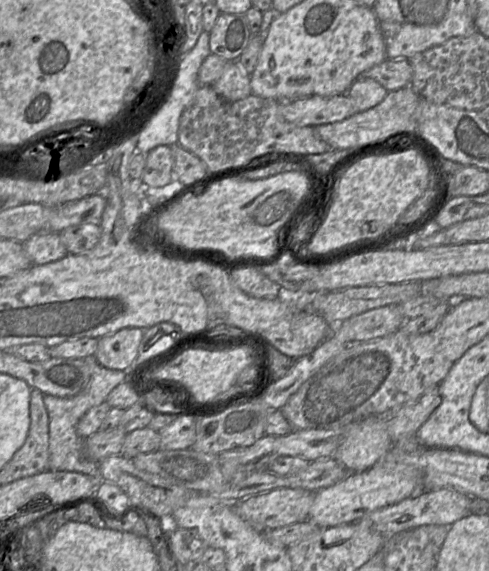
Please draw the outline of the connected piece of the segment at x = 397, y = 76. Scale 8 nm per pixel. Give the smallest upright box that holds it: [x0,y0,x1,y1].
[359,58,413,92]

